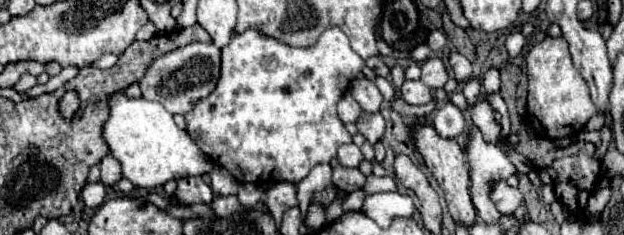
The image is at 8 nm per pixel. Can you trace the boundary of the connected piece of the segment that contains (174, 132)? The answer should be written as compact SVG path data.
M114 92L106 100L108 104L108 120L102 126L102 140L108 144L110 154L120 160L122 176L128 178L138 188L156 188L164 186L168 180L180 180L186 176L202 176L212 170L212 160L194 144L186 130L180 130L172 120L172 114L160 104L144 98L128 98L124 92Z

